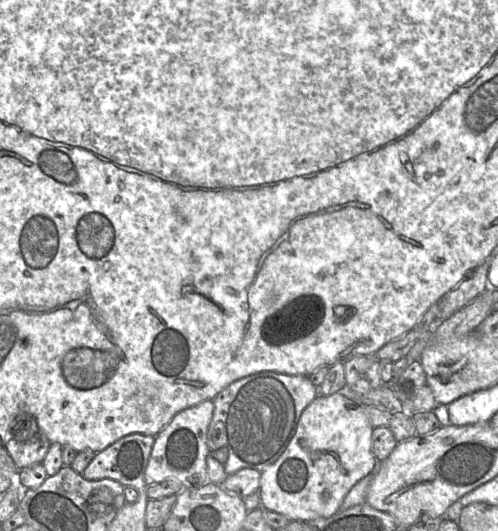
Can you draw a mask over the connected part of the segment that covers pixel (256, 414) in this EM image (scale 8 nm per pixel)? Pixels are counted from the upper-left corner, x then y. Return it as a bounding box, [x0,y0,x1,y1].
[207,371,318,485]

